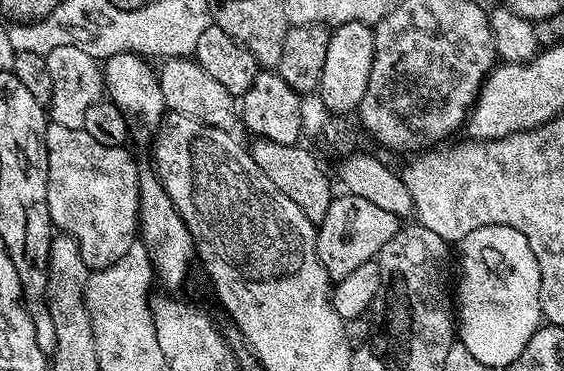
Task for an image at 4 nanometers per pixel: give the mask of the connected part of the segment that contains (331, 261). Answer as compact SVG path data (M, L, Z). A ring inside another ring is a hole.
M343 192L332 197L329 204L329 212L325 212L325 220L317 223L315 231L315 243L317 244L317 256L325 268L325 272L331 277L332 283L339 284L352 277L361 264L372 261L389 240L393 240L395 233L401 229L401 220L393 216L393 212L385 212L370 200L362 196L353 196Z

